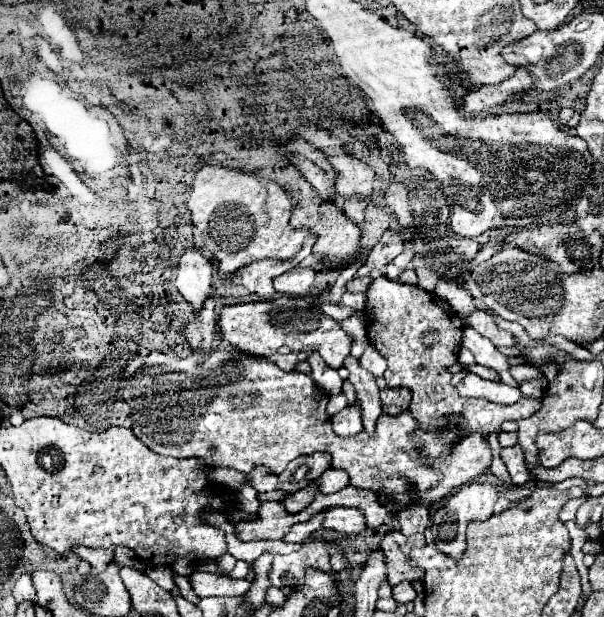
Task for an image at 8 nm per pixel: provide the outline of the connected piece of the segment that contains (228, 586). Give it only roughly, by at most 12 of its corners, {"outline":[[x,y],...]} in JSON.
{"outline":[[193,570],[191,588],[199,598],[241,596],[247,580]]}

